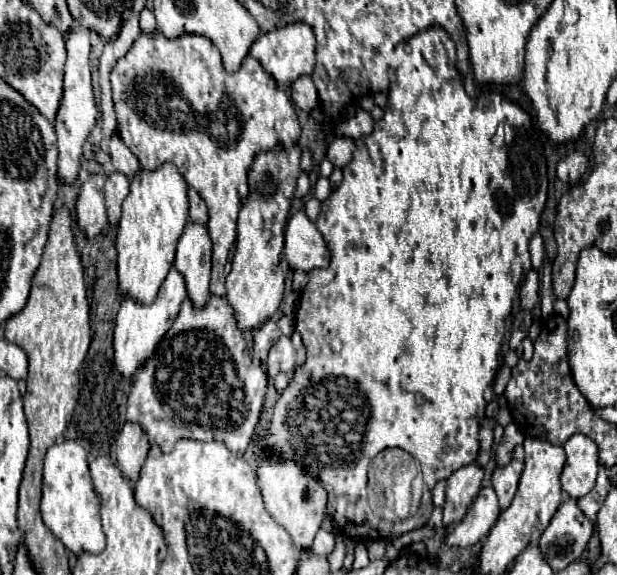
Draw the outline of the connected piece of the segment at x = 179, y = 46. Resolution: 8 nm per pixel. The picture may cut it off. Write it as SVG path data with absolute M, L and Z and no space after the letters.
M159 31L153 35L141 33L131 45L125 57L117 61L111 73L113 103L119 123L121 141L137 155L143 169L157 169L165 161L177 165L187 185L197 189L201 199L207 203L209 221L207 231L213 243L213 271L211 271L211 293L225 295L224 267L229 249L237 237L237 215L249 193L247 173L253 165L257 151L269 151L277 143L289 149L297 143L301 127L289 97L277 87L271 75L267 75L257 59L251 55L243 61L241 69L227 73L221 63L219 49L201 35L181 35L167 39Z

